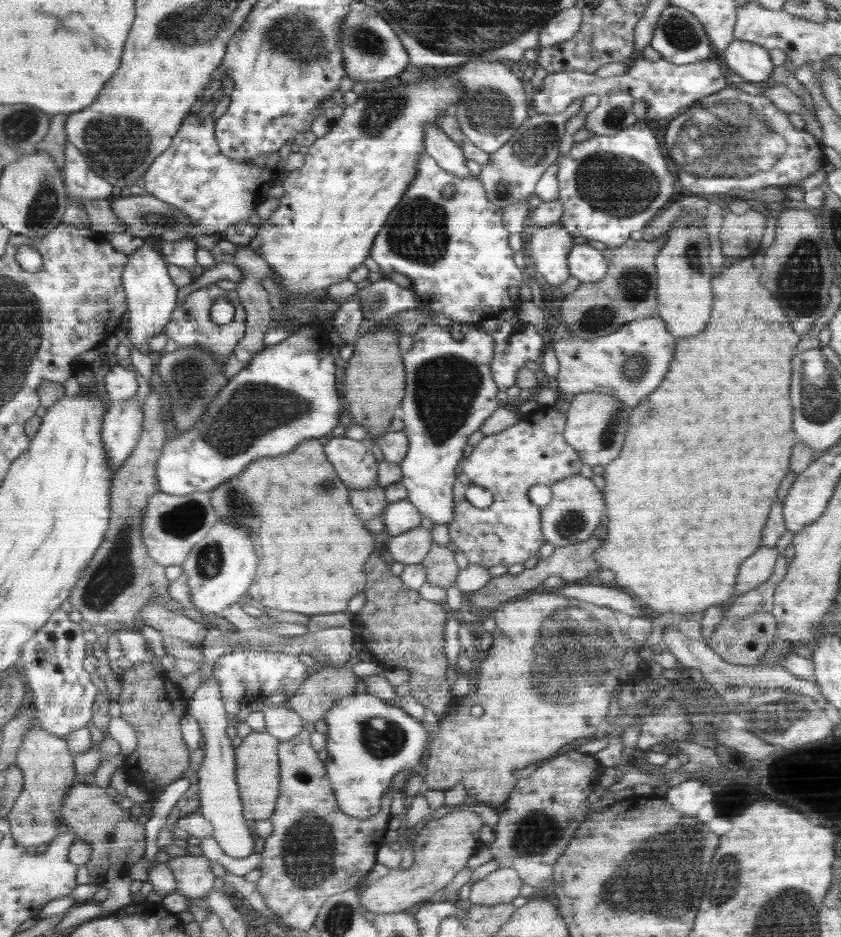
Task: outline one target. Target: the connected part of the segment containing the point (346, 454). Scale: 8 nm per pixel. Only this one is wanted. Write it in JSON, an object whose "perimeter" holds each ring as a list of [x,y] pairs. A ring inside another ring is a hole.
{"perimeter":[[[340,432],[324,443],[324,450],[340,480],[348,488],[372,488],[378,484],[378,467],[370,453],[370,438],[350,439]]]}

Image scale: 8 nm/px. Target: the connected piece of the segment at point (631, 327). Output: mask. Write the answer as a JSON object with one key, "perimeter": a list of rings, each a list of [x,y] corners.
{"perimeter":[[[655,314],[632,321],[598,339],[584,340],[567,334],[561,340],[549,343],[559,362],[555,378],[557,390],[565,398],[583,392],[604,393],[616,397],[628,408],[638,408],[638,404],[644,404],[646,396],[664,380],[674,356],[676,338],[666,328],[666,323]]]}

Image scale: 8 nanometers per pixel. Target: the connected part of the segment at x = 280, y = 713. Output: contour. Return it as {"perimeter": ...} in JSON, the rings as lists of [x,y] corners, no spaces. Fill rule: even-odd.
{"perimeter":[[[265,702],[263,714],[266,722],[266,733],[271,733],[278,741],[290,740],[293,736],[302,732],[307,724],[304,720],[292,711],[286,704],[275,706]]]}

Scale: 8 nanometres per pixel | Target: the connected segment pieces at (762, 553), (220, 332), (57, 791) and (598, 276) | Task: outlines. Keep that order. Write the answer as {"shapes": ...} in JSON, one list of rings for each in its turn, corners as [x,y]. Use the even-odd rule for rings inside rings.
{"shapes":[[[[760,546],[759,550],[744,560],[739,567],[734,592],[742,595],[766,582],[774,570],[778,557],[779,552],[775,546]]],[[[212,283],[202,289],[198,289],[188,295],[182,307],[175,310],[170,325],[167,326],[167,336],[174,340],[182,348],[202,348],[217,356],[219,361],[228,360],[236,351],[236,344],[246,334],[246,312],[242,312],[239,304],[236,304],[236,291],[228,291]],[[223,298],[231,301],[235,306],[235,318],[228,324],[216,324],[212,320],[212,308],[214,304]]],[[[40,723],[26,734],[24,745],[18,754],[17,766],[25,772],[26,784],[8,818],[13,834],[22,846],[49,846],[60,835],[64,799],[79,779],[75,756],[70,752],[68,740],[44,730]]],[[[588,243],[577,244],[571,248],[567,264],[574,279],[582,283],[598,283],[606,278],[606,257]]]]}

